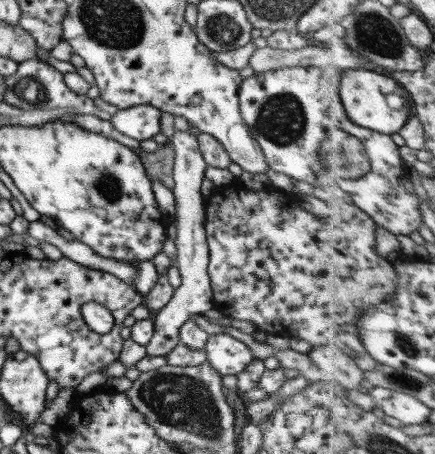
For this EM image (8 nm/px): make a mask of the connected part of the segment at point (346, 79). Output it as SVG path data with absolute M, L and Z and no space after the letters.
M345 70L345 74L340 75L342 100L355 124L387 135L400 134L415 116L410 92L396 78L371 70Z

